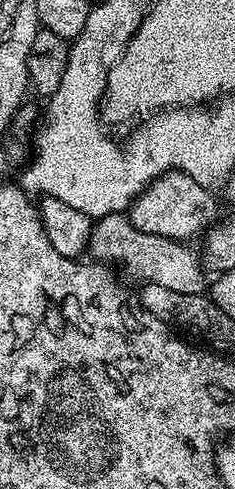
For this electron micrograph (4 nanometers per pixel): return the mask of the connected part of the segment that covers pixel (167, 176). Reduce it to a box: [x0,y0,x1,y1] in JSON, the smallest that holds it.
[127,169,218,239]

